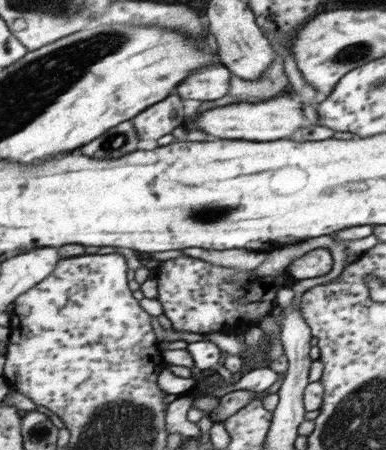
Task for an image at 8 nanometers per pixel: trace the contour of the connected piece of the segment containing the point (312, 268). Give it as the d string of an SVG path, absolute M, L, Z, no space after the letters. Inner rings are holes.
M315 248L294 259L288 265L286 273L298 280L316 278L326 276L332 270L332 264L332 252L328 248Z

